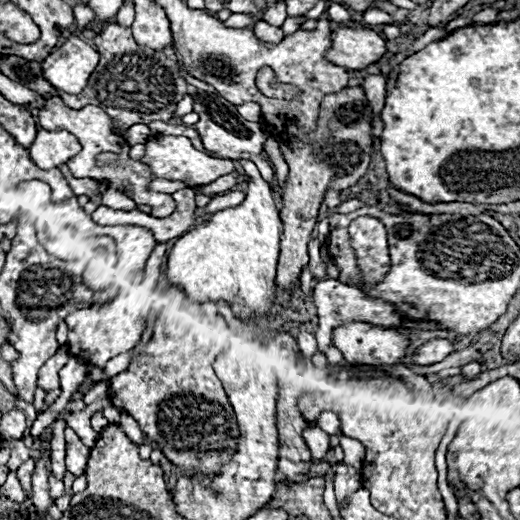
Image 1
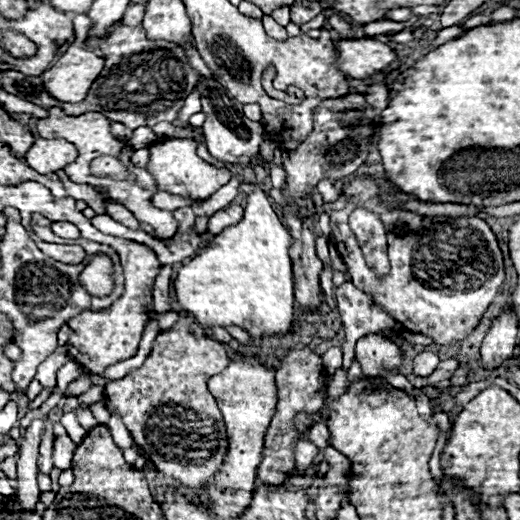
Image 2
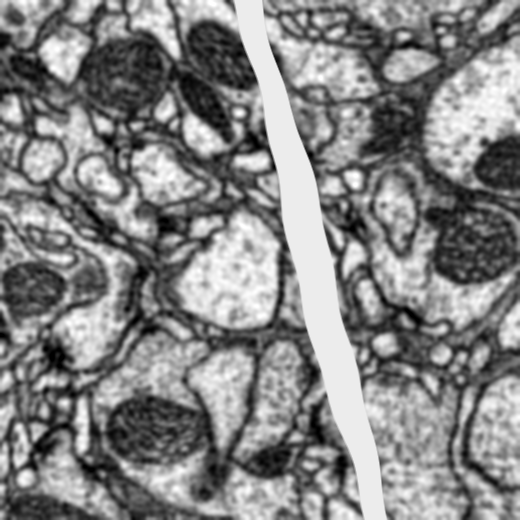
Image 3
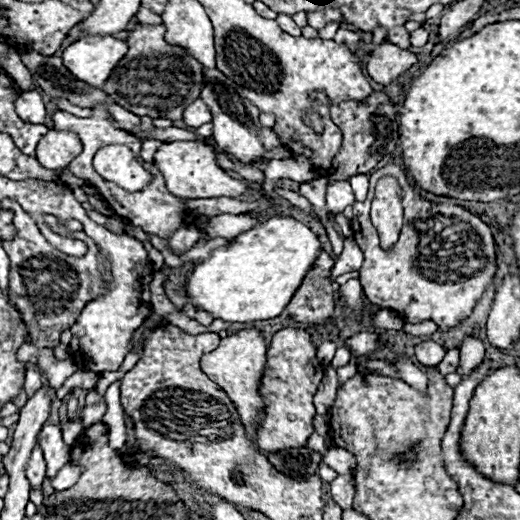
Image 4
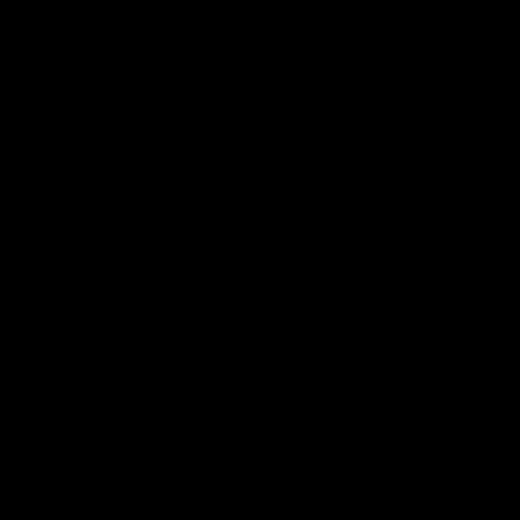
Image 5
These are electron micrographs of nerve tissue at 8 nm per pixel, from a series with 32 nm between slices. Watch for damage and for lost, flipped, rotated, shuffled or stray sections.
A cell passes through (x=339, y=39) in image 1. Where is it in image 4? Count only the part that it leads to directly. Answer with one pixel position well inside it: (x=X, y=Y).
(x=387, y=63)

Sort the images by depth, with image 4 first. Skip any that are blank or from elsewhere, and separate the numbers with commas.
4, 3, 2, 1

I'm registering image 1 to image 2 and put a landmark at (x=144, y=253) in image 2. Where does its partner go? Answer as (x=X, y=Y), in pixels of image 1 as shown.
(x=142, y=233)

